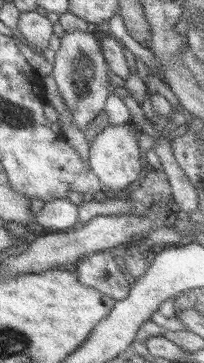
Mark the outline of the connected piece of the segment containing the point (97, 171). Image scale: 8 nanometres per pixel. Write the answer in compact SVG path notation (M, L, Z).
M126 123L122 125L109 125L105 127L96 139L90 144L88 166L90 170L96 175L96 178L102 184L102 189L111 193L119 193L120 191L127 190L130 184L140 178L142 173L142 157L140 157L139 138L135 126L132 123Z

